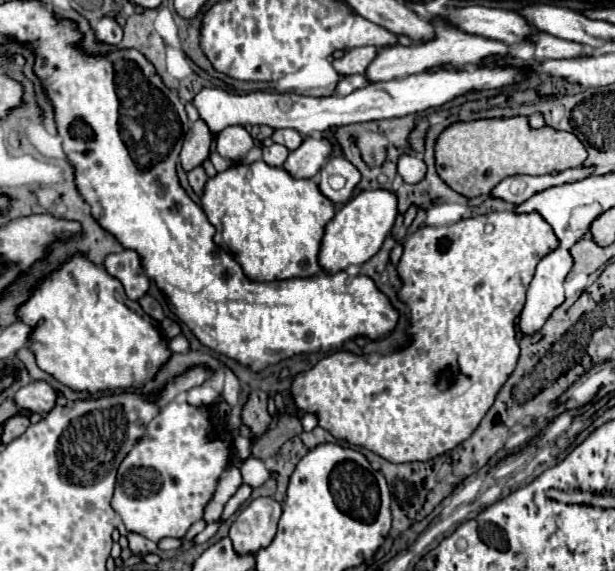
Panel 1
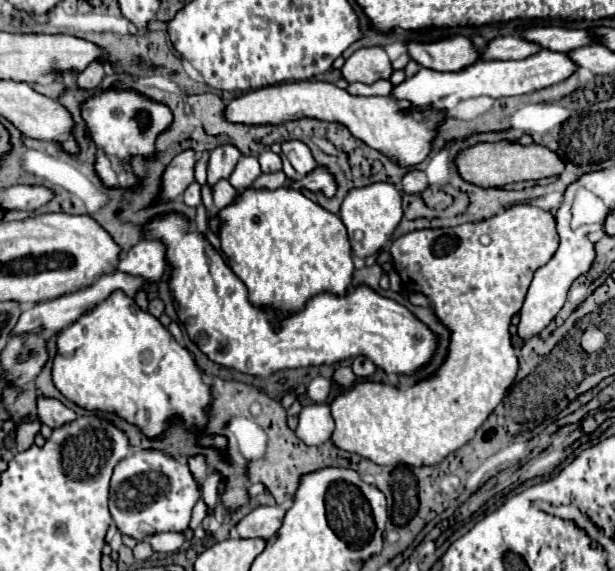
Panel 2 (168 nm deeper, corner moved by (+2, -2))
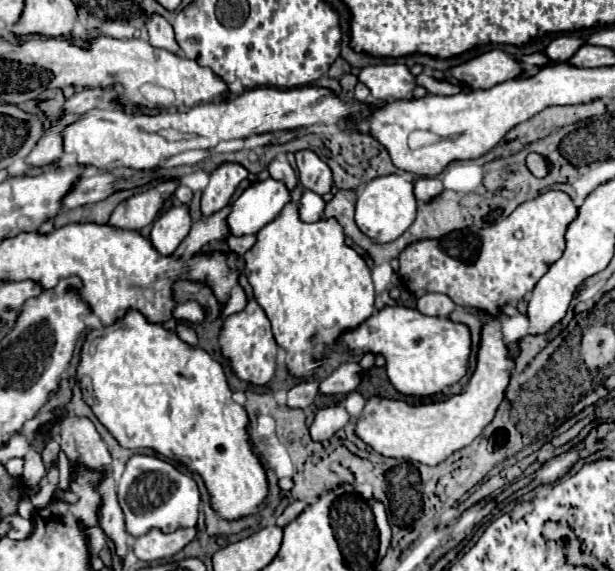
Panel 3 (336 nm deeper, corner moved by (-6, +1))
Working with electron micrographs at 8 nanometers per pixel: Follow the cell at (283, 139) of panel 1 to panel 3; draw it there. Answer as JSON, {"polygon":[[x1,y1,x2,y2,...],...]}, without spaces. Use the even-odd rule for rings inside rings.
{"polygon":[[298,151,296,153,296,169,304,189,310,189,318,195,326,195,332,191,332,171,330,167,318,159,312,151]]}

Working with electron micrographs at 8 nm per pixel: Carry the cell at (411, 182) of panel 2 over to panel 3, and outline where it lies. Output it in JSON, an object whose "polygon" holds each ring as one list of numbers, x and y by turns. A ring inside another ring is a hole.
{"polygon":[[418,177,414,181,414,193,418,201,432,201,434,197,438,197,444,191,444,185,438,177]]}

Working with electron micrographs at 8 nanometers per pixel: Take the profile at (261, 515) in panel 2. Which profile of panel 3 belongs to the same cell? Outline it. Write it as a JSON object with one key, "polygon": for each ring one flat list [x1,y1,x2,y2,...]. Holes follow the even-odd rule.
{"polygon":[[292,501,292,503,284,509,284,513,278,517,276,523,278,523,280,527,286,527,288,523,292,523,292,521,306,509,306,505,308,505,306,501]]}

